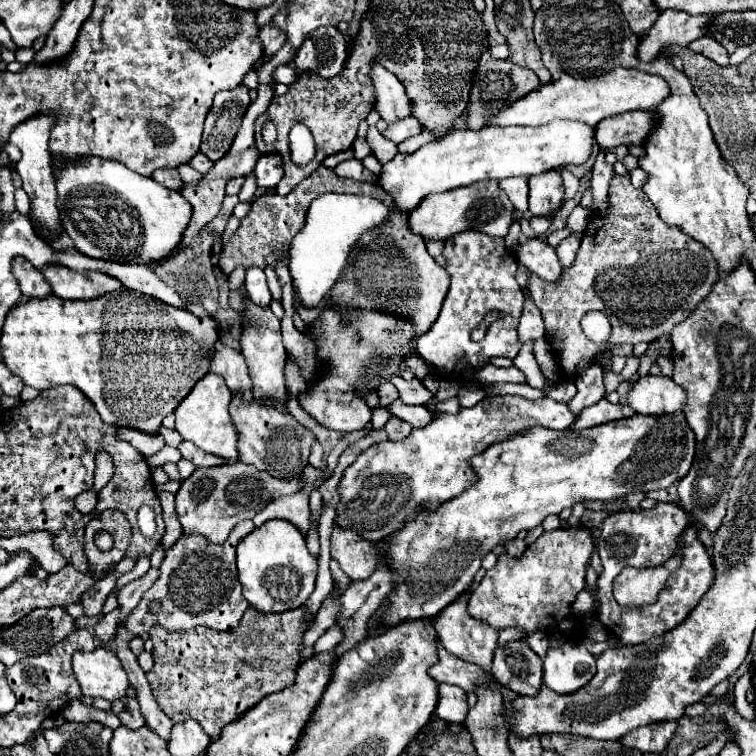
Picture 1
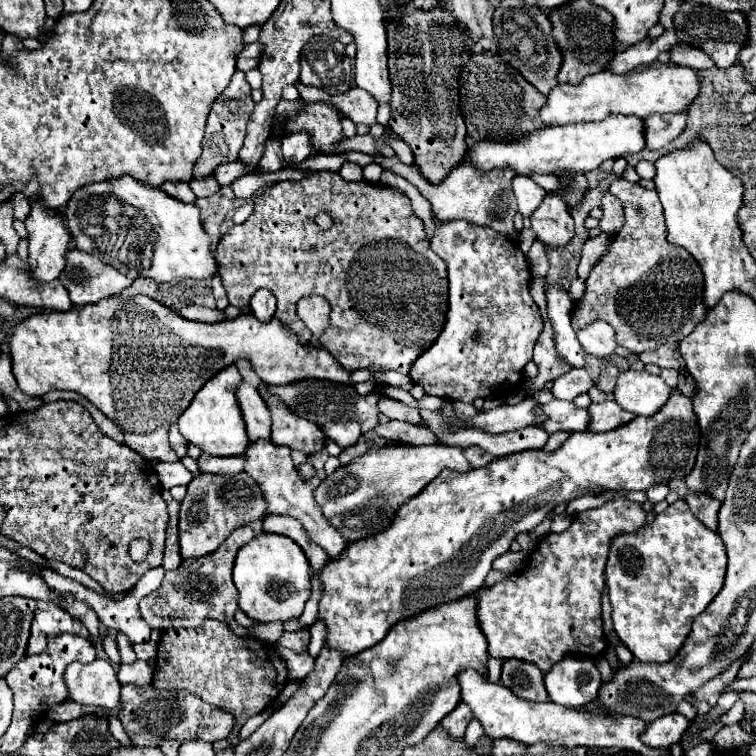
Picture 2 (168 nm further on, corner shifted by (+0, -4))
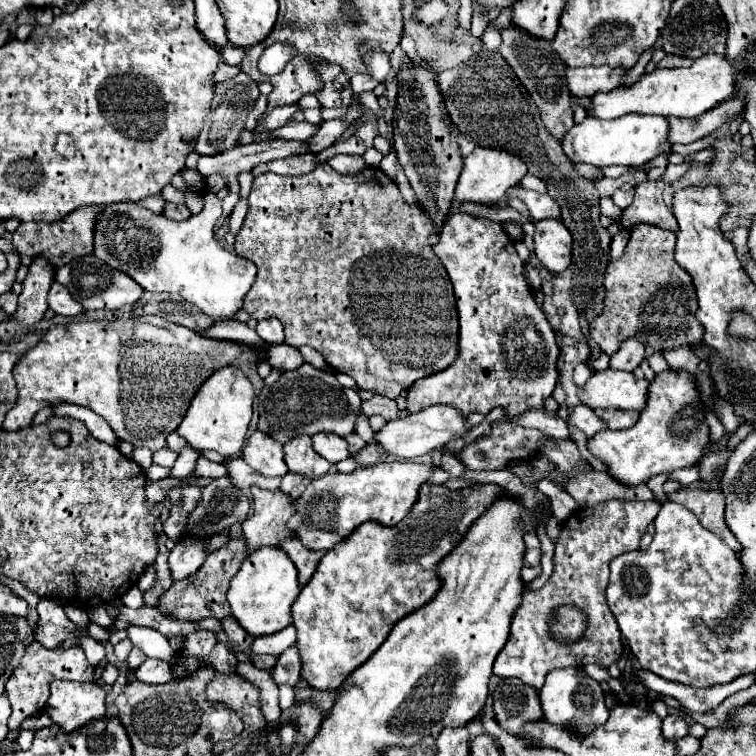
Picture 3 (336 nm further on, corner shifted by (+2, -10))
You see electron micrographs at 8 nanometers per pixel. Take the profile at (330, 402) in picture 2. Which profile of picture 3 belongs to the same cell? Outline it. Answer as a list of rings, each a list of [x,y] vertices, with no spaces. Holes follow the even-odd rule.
[[[303,364],[297,370],[283,372],[279,380],[265,386],[259,394],[259,424],[257,428],[271,434],[277,442],[285,444],[289,438],[301,434],[317,434],[321,430],[349,436],[355,432],[355,420],[361,414],[361,398],[353,388],[345,388],[329,372],[321,372],[311,364]]]

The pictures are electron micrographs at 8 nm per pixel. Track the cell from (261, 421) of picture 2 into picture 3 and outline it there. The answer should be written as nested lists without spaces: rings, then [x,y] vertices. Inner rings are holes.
[[[255,430],[247,438],[247,444],[243,448],[243,460],[253,470],[257,470],[259,474],[263,474],[267,478],[285,476],[287,474],[287,466],[283,462],[281,446],[283,444],[273,440],[269,434],[263,434],[261,430]]]

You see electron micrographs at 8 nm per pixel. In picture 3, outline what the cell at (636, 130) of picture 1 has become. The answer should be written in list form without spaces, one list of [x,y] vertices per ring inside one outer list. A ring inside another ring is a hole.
[[[729,98],[727,102],[707,110],[705,114],[697,118],[667,118],[669,122],[669,144],[689,144],[695,140],[701,140],[703,136],[709,136],[717,126],[721,126],[725,120],[731,120],[735,114],[743,114],[743,100],[741,98]]]

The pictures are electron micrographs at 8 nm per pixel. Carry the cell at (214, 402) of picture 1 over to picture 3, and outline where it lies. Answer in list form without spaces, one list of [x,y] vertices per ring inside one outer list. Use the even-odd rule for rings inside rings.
[[[227,366],[213,372],[211,378],[195,394],[183,422],[177,428],[177,434],[185,438],[197,452],[215,450],[223,458],[231,458],[245,444],[251,414],[253,414],[253,386],[237,366]]]

